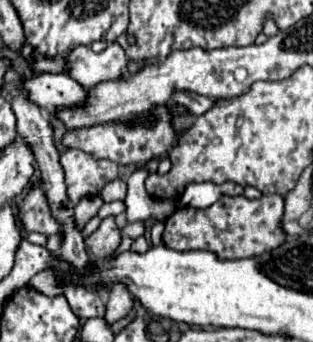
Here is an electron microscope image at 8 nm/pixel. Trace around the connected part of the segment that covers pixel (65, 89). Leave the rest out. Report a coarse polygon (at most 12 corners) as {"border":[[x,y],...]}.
{"border":[[44,73],[24,81],[28,99],[50,115],[84,101],[66,73]]}

